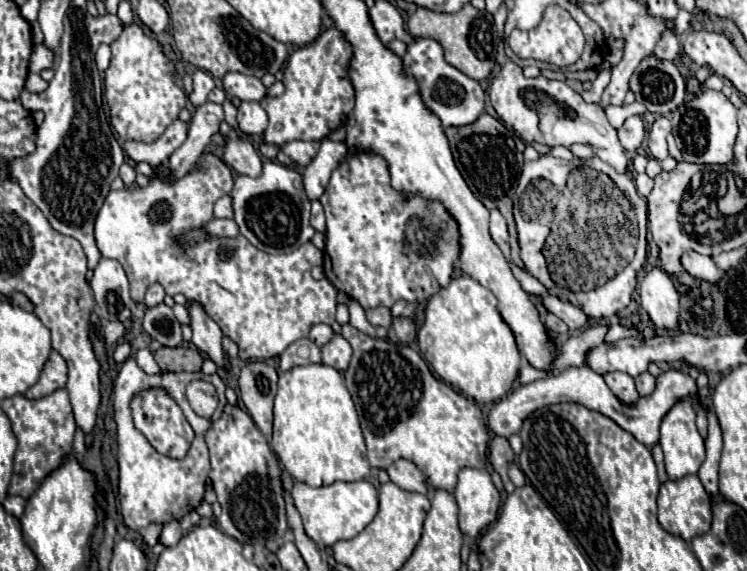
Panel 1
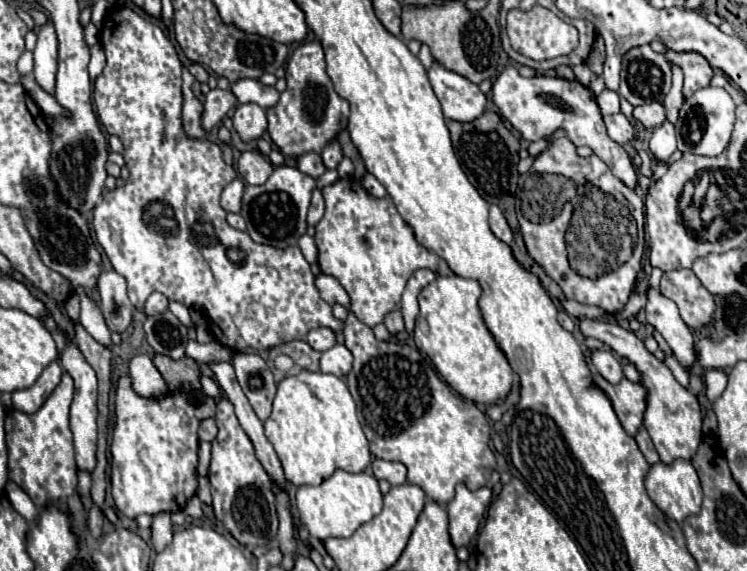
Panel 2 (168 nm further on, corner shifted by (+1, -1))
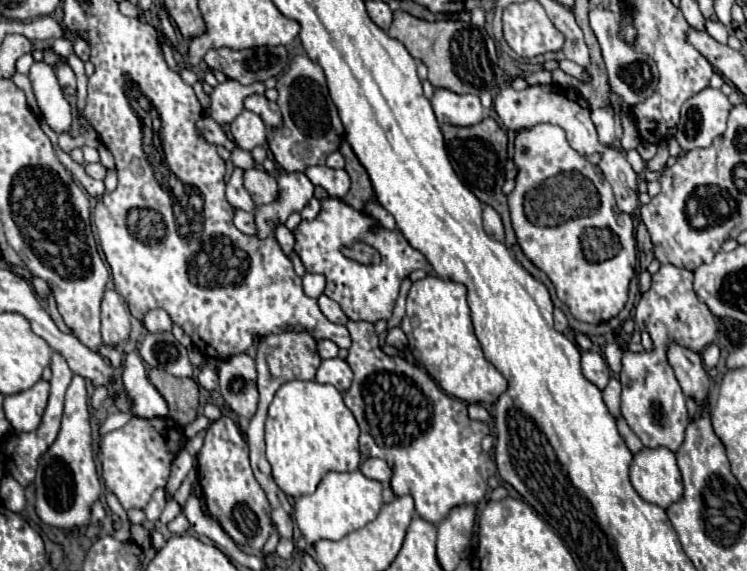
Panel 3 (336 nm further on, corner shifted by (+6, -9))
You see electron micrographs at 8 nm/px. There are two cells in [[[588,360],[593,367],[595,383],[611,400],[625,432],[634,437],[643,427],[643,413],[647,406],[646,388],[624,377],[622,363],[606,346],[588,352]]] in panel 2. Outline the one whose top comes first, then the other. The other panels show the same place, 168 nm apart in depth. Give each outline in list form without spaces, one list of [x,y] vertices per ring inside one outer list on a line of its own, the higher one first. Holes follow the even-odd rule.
[[[608,347],[588,352],[588,360],[593,370],[603,376],[607,382],[617,384],[623,379],[622,363]]]
[[[592,371],[595,383],[612,402],[615,414],[625,432],[634,437],[643,427],[643,413],[647,406],[647,390],[640,383],[631,382],[623,377],[617,384],[607,382],[603,376]]]

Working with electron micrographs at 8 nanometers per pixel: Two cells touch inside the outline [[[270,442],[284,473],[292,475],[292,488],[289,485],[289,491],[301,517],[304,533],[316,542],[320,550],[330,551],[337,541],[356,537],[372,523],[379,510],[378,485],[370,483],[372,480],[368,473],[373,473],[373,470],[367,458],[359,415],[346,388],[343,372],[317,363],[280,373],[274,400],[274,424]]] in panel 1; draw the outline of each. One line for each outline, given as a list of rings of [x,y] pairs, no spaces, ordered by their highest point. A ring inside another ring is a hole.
[[[323,363],[299,366],[279,374],[270,442],[271,449],[278,456],[284,473],[286,475],[290,473],[292,481],[301,481],[310,487],[332,485],[336,481],[349,483],[367,480],[371,477],[368,473],[373,473],[367,458],[359,415],[346,388],[344,374]]]
[[[372,480],[353,482],[336,481],[332,485],[310,487],[301,481],[292,481],[289,485],[292,502],[297,509],[303,524],[304,533],[316,542],[320,550],[330,551],[337,541],[356,537],[358,533],[368,527],[379,510],[378,485],[370,483]]]

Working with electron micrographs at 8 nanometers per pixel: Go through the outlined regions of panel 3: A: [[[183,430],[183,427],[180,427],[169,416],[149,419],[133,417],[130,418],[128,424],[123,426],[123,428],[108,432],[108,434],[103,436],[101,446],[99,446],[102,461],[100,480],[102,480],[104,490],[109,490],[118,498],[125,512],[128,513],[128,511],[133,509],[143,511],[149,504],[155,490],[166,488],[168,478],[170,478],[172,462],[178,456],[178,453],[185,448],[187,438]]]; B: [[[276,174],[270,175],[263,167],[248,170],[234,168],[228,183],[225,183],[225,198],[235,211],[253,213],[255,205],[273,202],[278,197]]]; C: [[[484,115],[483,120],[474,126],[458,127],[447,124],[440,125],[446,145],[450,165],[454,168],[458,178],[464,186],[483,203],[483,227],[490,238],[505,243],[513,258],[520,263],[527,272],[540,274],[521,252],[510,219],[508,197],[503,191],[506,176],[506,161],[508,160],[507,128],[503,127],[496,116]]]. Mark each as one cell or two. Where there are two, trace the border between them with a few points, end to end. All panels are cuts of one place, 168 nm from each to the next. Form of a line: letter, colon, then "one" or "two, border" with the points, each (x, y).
A: one
B: two, border (244, 170), (242, 172), (242, 184), (255, 204)
C: two, border (483, 205), (489, 205), (500, 216), (504, 228), (505, 242)

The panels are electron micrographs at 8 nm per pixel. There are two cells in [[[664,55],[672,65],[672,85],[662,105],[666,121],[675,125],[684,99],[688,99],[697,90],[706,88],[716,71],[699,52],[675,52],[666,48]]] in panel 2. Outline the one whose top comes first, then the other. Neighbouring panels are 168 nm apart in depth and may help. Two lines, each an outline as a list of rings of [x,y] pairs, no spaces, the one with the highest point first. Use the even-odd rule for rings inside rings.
[[[666,48],[664,55],[670,65],[679,66],[682,70],[684,99],[688,99],[697,90],[706,88],[716,72],[699,52],[675,52]]]
[[[672,65],[672,85],[669,93],[663,99],[662,105],[666,113],[666,121],[675,125],[678,122],[678,113],[681,105],[683,105],[684,97],[682,94],[683,74],[679,66]]]

